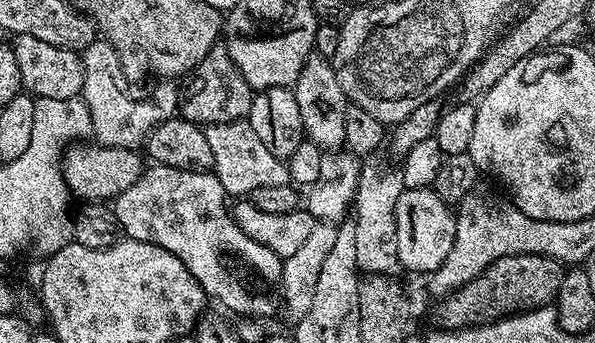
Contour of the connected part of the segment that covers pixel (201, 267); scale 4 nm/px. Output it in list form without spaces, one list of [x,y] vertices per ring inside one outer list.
[[[149,165],[142,177],[114,199],[114,209],[127,237],[166,248],[166,252],[178,256],[205,295],[217,298],[225,311],[233,310],[256,320],[272,318],[276,310],[278,314],[282,306],[278,287],[284,263],[270,248],[250,240],[238,228],[215,173]]]

